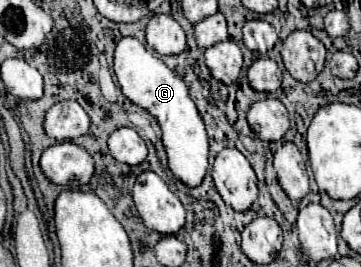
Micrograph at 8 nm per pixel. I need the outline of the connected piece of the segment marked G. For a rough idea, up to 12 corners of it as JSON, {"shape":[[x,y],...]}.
{"shape":[[134,37],[112,69],[156,117],[186,187],[208,169],[208,135],[188,85]]}

